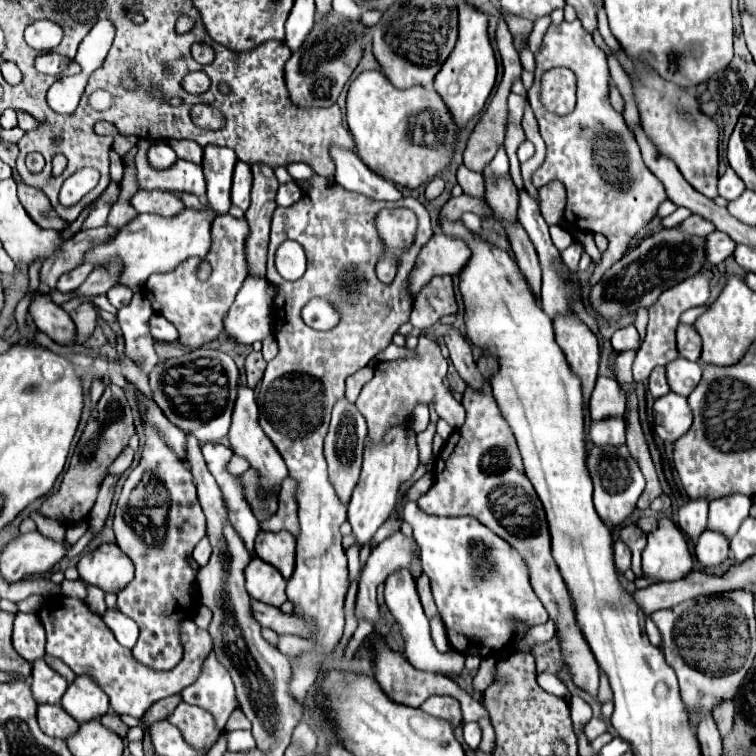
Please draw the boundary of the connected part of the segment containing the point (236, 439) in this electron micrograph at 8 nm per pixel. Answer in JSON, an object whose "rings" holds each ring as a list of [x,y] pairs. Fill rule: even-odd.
{"rings":[[[240,383],[240,389],[238,389],[238,399],[236,399],[236,405],[234,405],[234,419],[232,419],[232,427],[230,427],[228,437],[230,437],[230,443],[232,443],[232,451],[236,455],[246,457],[250,461],[250,467],[254,467],[254,469],[260,471],[262,489],[264,491],[268,491],[268,489],[280,489],[282,479],[288,475],[284,459],[280,457],[280,453],[276,451],[276,447],[272,445],[272,441],[266,437],[266,433],[260,429],[258,405],[254,401],[254,393],[244,383]]]}

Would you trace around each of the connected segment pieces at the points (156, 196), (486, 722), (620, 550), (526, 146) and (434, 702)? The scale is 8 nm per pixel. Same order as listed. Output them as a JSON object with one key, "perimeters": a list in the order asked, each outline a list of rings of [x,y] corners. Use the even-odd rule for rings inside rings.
{"perimeters":[[[[138,191],[132,197],[132,207],[138,213],[156,213],[162,217],[174,217],[184,211],[182,199],[164,191]]],[[[484,717],[478,721],[478,725],[482,727],[482,743],[480,743],[480,751],[486,751],[486,753],[492,753],[494,749],[494,729],[490,725],[490,719]]],[[[622,541],[614,543],[614,565],[620,573],[630,569],[630,549]]],[[[524,139],[520,143],[520,147],[518,147],[518,159],[520,159],[520,163],[526,163],[532,157],[534,157],[534,143],[528,141],[528,139]]],[[[430,697],[426,699],[426,703],[422,703],[420,707],[422,711],[434,715],[434,717],[440,717],[440,719],[446,719],[446,721],[452,721],[456,725],[462,723],[462,713],[460,713],[460,705],[454,697]]]]}

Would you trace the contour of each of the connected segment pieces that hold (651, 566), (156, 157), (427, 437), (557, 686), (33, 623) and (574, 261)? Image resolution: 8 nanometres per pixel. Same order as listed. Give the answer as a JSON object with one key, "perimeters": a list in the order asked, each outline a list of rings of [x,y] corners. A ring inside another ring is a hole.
{"perimeters":[[[[660,517],[658,527],[648,533],[648,545],[642,553],[644,575],[658,577],[660,581],[676,581],[692,571],[692,563],[686,535],[672,519]]],[[[156,141],[148,149],[148,159],[156,161],[158,169],[170,169],[178,161],[178,155],[174,153],[174,149],[166,141]]],[[[430,423],[426,431],[418,433],[418,451],[420,451],[420,461],[430,463],[432,457],[432,437],[436,435],[436,423]]],[[[548,671],[538,673],[538,685],[540,685],[544,691],[548,691],[548,693],[552,693],[552,695],[558,695],[558,697],[562,697],[562,699],[566,699],[566,701],[570,701],[570,691],[566,689],[566,685],[564,685],[556,675],[552,675],[552,673],[548,673]]],[[[16,613],[14,633],[12,633],[14,649],[30,663],[44,657],[44,625],[34,613]]],[[[572,243],[568,249],[564,249],[560,255],[562,255],[562,259],[564,259],[564,263],[568,265],[568,269],[572,269],[572,271],[576,271],[578,269],[578,261],[580,261],[580,257],[582,257],[582,253],[584,253],[584,249],[582,249],[582,245],[580,243]]]]}

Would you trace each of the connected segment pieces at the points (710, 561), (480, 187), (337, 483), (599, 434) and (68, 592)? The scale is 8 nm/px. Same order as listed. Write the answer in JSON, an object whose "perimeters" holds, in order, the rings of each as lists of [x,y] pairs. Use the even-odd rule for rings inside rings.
{"perimeters":[[[[704,531],[696,543],[696,559],[710,567],[710,565],[720,565],[722,561],[728,559],[728,539],[724,535],[718,535],[716,531]]],[[[464,165],[458,169],[458,183],[464,189],[466,195],[472,195],[476,199],[484,199],[486,195],[486,185],[484,185],[484,177],[482,173],[472,173],[470,169],[466,169]]],[[[346,397],[338,399],[338,403],[332,409],[332,421],[328,435],[324,439],[324,455],[328,461],[328,473],[330,473],[330,483],[334,485],[342,505],[348,505],[348,499],[352,495],[352,489],[358,481],[360,475],[360,465],[362,465],[362,449],[366,441],[366,421],[356,409],[354,403],[350,403]]],[[[608,417],[592,421],[588,437],[596,445],[622,445],[626,441],[626,423],[624,417]]],[[[64,579],[61,583],[61,593],[65,597],[74,597],[84,600],[87,596],[87,587],[82,580]]]]}

